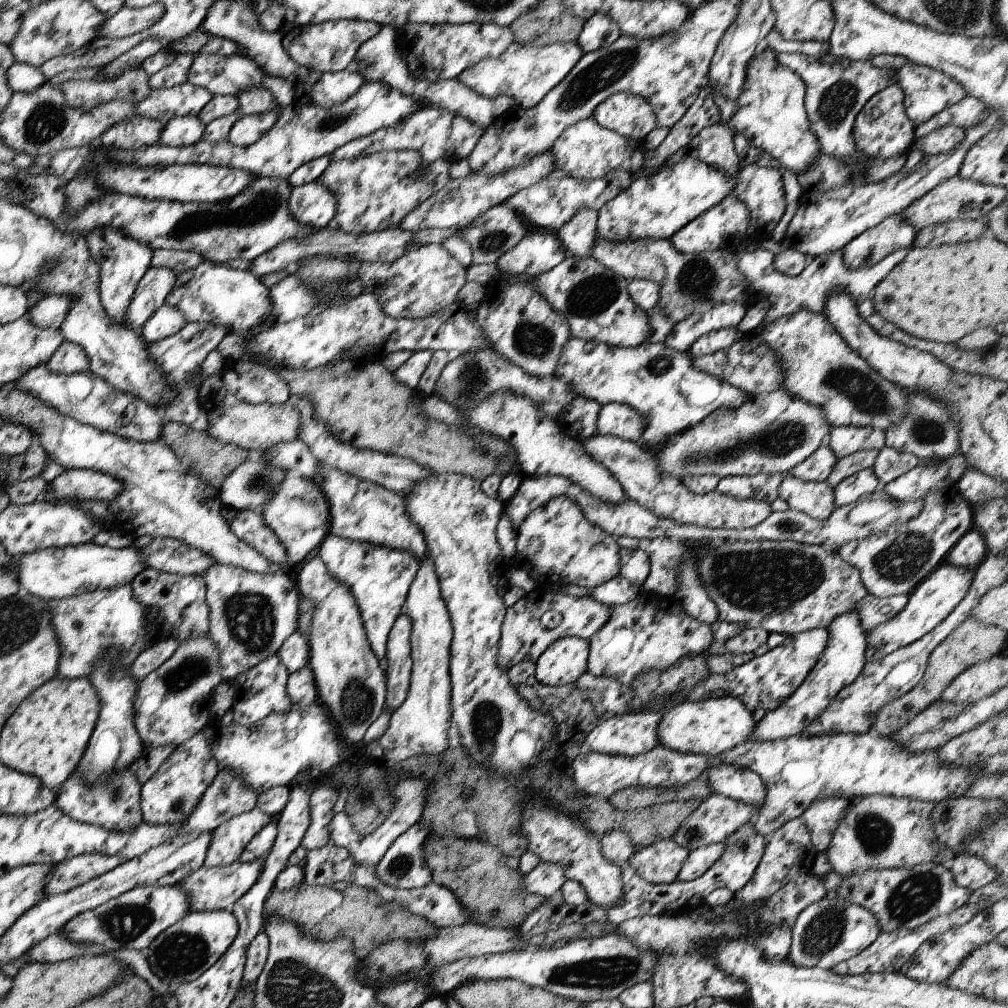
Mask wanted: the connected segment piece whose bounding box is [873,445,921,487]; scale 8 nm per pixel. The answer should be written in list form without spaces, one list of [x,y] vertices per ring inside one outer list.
[[[884,445],[875,458],[873,469],[882,487],[912,470],[920,462],[921,459],[912,453],[903,453]]]

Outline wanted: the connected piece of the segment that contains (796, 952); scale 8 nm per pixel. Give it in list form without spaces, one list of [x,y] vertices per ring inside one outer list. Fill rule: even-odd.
[[[828,894],[809,904],[795,920],[789,960],[796,966],[818,967],[830,971],[839,962],[848,960],[868,948],[882,932],[878,919],[859,904]]]

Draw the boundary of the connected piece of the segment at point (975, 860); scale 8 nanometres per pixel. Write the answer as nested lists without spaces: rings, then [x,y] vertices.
[[[960,852],[956,855],[950,868],[954,882],[958,886],[969,888],[974,891],[976,888],[986,886],[995,880],[997,871],[979,856],[970,853]]]

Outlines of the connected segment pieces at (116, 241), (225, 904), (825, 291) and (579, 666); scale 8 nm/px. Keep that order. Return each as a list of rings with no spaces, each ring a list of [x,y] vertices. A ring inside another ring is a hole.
[[[110,227],[82,236],[87,240],[93,259],[97,260],[100,265],[99,297],[103,310],[106,311],[106,316],[112,323],[126,326],[125,318],[128,307],[138,281],[144,276],[152,262],[154,250]]]
[[[264,858],[254,860],[251,863],[240,864],[239,861],[232,864],[206,868],[202,865],[196,872],[183,878],[178,884],[183,893],[189,893],[190,912],[200,911],[230,911],[234,902],[238,900],[258,880],[263,867]]]
[[[758,248],[752,253],[742,253],[738,261],[739,271],[746,277],[754,292],[753,300],[767,296],[771,303],[763,322],[769,325],[779,318],[790,316],[798,311],[824,314],[826,301],[839,289],[846,291],[857,304],[871,298],[874,287],[910,252],[910,248],[894,251],[878,264],[862,269],[846,268],[843,261],[843,250],[821,254],[811,258],[804,270],[796,276],[788,276],[778,272],[773,265],[773,255],[769,250]]]
[[[580,637],[555,640],[535,662],[536,678],[545,685],[576,683],[587,672],[589,642]]]

